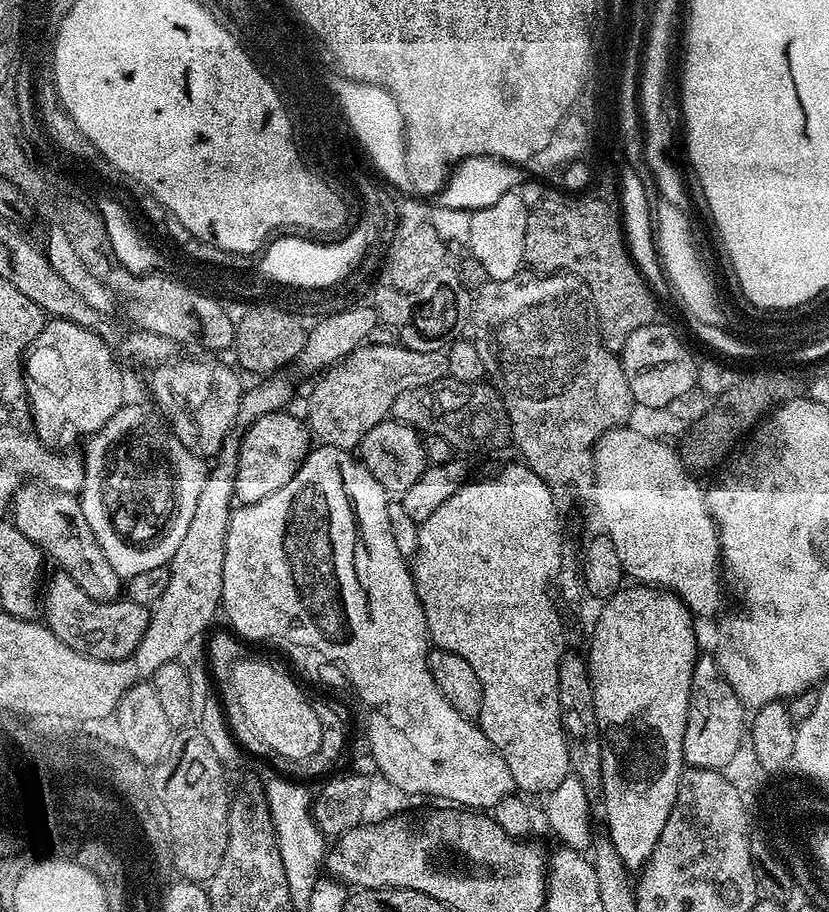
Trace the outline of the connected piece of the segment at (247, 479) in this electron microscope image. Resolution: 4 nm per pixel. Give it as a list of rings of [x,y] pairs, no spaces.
[[[287,410],[266,413],[264,417],[258,418],[251,425],[245,427],[240,440],[235,499],[240,504],[253,504],[262,502],[262,498],[270,498],[270,494],[274,494],[274,490],[282,490],[282,486],[286,486],[286,482],[290,482],[290,478],[294,478],[294,474],[302,466],[304,459],[308,457],[310,451],[308,438],[310,440],[310,432],[305,421],[290,418]]]

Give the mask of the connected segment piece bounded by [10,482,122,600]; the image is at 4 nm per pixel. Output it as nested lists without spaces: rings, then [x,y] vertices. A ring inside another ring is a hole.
[[[39,482],[24,484],[12,495],[10,519],[30,542],[38,545],[49,561],[56,563],[55,567],[74,578],[80,589],[90,594],[92,600],[119,600],[122,596],[122,578],[112,569],[106,554],[102,554],[102,546],[98,546],[98,538],[94,538],[94,530],[90,530],[90,522],[86,522],[86,514],[82,514],[79,499],[71,492],[59,492],[50,486]]]

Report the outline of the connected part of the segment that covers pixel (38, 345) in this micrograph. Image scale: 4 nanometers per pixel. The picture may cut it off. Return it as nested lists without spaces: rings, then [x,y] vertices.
[[[55,318],[49,319],[43,330],[34,338],[32,347],[26,353],[24,374],[28,385],[28,398],[32,405],[32,426],[44,447],[53,450],[72,450],[76,443],[95,436],[126,402],[124,376],[113,349],[97,334],[74,322]]]

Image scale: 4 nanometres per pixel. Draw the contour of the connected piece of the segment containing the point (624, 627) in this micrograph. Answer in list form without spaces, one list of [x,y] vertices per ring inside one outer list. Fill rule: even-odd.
[[[632,586],[636,588],[621,587],[619,592],[615,592],[607,600],[603,601],[604,609],[596,625],[590,628],[592,634],[592,645],[586,651],[586,661],[588,674],[591,678],[593,688],[594,714],[597,716],[597,724],[600,727],[600,736],[603,740],[601,750],[602,768],[601,780],[604,786],[604,797],[602,809],[604,808],[604,820],[608,823],[607,839],[613,844],[618,857],[629,870],[639,870],[654,854],[654,846],[658,846],[658,838],[662,834],[662,826],[666,826],[666,818],[670,818],[670,810],[676,801],[678,786],[680,785],[680,775],[686,771],[684,755],[682,754],[682,738],[686,734],[686,714],[690,706],[690,686],[692,685],[692,675],[694,666],[698,659],[696,652],[696,628],[692,611],[687,608],[682,601],[672,592],[666,592],[663,588],[653,588],[651,586]]]

